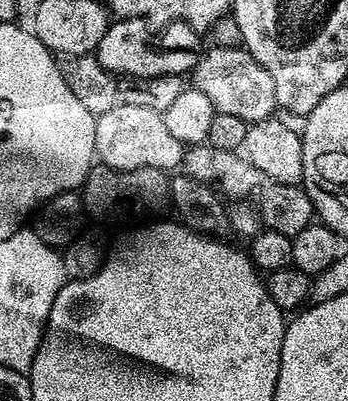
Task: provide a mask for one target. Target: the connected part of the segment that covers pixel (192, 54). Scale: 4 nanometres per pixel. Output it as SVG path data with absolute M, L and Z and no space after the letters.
M124 17L115 20L104 31L96 56L109 73L118 77L151 77L152 75L186 75L196 67L199 50L185 49L182 45L158 45L155 30L143 18Z

